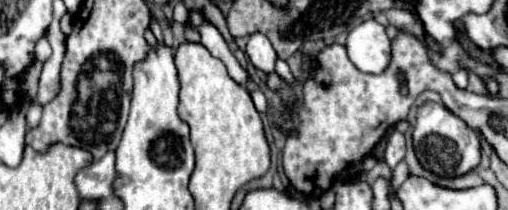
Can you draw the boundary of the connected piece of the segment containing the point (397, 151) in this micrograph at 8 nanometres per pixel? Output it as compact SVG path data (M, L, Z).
M394 130L388 136L388 144L386 144L386 150L384 150L384 162L390 166L390 170L394 170L396 164L404 158L404 152L406 152L404 134L400 134L398 130Z

